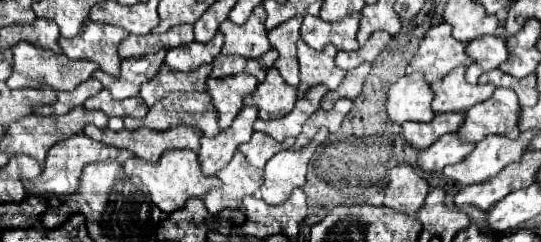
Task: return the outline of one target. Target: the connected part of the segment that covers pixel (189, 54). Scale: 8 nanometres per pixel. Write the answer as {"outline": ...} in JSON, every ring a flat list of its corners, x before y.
{"outline":[[218,32,206,44,192,42,192,44,186,44,186,46,170,48,164,62,174,70,194,70,202,64,210,64,220,50,222,50,222,34]]}

